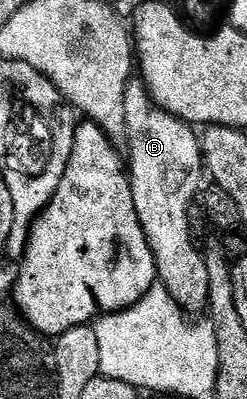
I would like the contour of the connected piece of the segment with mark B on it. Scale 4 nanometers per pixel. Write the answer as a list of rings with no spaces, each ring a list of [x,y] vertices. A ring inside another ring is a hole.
[[[132,79],[126,87],[126,169],[130,174],[134,207],[138,211],[138,223],[142,223],[142,231],[150,243],[150,251],[154,255],[156,276],[159,284],[173,296],[183,312],[188,315],[200,315],[208,308],[210,295],[210,278],[206,275],[206,263],[203,252],[190,235],[192,221],[188,212],[201,192],[200,180],[206,177],[204,168],[204,152],[200,149],[200,137],[193,126],[188,125],[170,115],[162,107],[154,103],[143,80]]]

